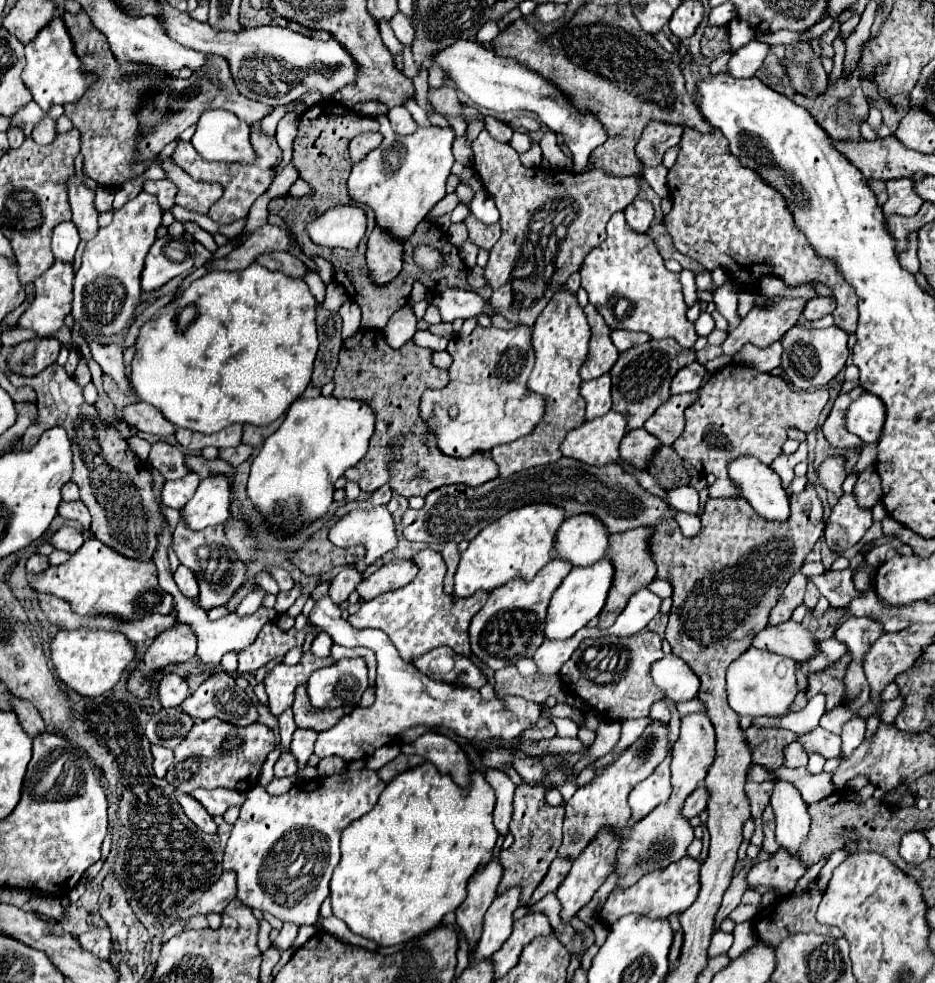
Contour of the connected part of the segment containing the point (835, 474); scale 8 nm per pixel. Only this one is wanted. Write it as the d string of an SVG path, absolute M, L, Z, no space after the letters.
M832 456L832 458L828 458L828 460L820 466L820 470L818 470L820 484L822 484L826 490L834 492L836 496L842 496L842 494L844 494L844 492L842 492L842 482L844 482L844 478L846 478L844 462L846 462L846 460L840 458L840 456Z

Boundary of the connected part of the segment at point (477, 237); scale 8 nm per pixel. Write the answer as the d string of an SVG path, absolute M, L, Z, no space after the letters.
M472 214L468 216L468 220L464 224L466 224L468 232L470 232L470 240L476 246L480 246L482 250L486 250L486 252L490 252L494 242L500 238L500 226L498 224L482 224Z

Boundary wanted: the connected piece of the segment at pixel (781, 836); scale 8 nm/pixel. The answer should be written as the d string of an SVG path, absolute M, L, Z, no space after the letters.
M776 780L770 796L770 806L776 814L776 840L782 848L798 856L798 848L808 836L810 816L798 788L790 782Z

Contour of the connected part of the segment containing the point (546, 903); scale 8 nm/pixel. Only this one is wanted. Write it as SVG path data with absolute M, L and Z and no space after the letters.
M546 894L536 906L530 906L528 910L530 910L530 912L542 912L542 914L546 914L548 920L550 920L550 924L552 924L552 928L554 928L556 932L566 932L568 936L574 934L574 928L572 928L570 924L568 924L568 926L560 926L560 918L558 918L560 902L556 902L556 896L554 896L554 894Z

